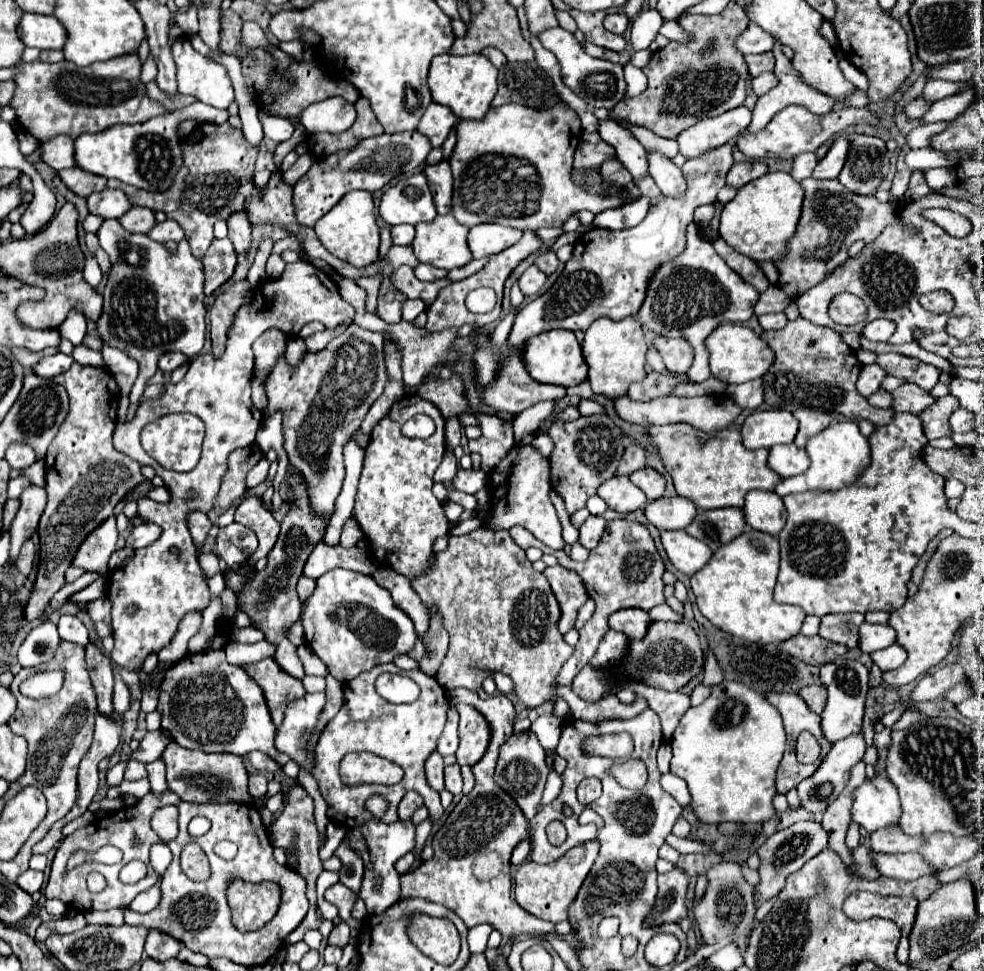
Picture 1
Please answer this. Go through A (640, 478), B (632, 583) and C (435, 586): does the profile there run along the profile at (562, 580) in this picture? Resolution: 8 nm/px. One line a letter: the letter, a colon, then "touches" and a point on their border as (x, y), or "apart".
A: apart
B: touches (578, 575)
C: touches (556, 601)

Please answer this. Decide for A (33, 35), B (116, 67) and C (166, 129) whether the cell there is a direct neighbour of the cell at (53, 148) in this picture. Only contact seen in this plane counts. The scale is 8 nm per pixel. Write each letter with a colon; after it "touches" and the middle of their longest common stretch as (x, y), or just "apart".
A: apart
B: touches (57, 134)
C: touches (73, 152)

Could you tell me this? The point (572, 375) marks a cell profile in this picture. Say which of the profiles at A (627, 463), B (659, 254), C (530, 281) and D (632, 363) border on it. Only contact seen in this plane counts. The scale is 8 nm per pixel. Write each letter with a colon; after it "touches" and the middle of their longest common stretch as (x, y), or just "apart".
A: apart
B: touches (547, 330)
C: apart
D: touches (585, 360)

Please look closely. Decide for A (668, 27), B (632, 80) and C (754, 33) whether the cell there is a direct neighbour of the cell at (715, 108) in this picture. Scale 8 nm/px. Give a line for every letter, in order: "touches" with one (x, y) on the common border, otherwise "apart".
A: touches (685, 32)
B: touches (644, 90)
C: touches (737, 37)

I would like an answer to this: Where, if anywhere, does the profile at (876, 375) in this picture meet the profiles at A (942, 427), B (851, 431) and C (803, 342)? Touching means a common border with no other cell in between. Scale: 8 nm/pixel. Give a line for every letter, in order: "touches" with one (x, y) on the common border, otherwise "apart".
A: apart
B: apart
C: touches (857, 389)

